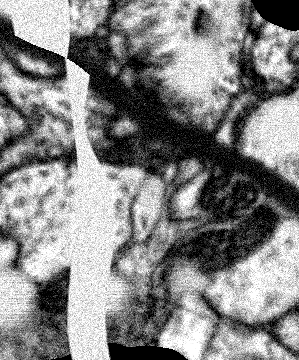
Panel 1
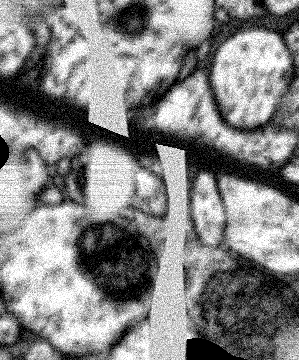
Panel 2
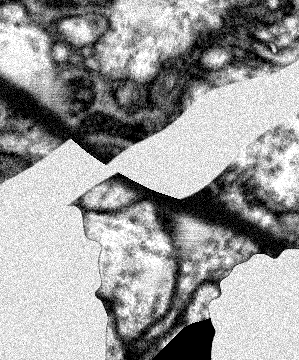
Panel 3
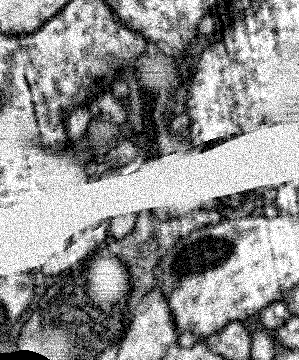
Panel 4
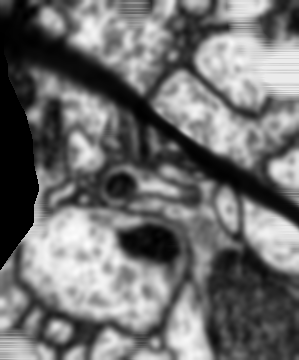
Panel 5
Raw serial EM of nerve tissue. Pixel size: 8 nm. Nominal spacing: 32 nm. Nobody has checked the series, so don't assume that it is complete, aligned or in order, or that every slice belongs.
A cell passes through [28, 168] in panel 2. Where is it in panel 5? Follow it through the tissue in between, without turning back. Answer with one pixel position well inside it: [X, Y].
[81, 154]

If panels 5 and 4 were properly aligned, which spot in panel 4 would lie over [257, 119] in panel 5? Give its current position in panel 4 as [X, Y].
[4, 35]

